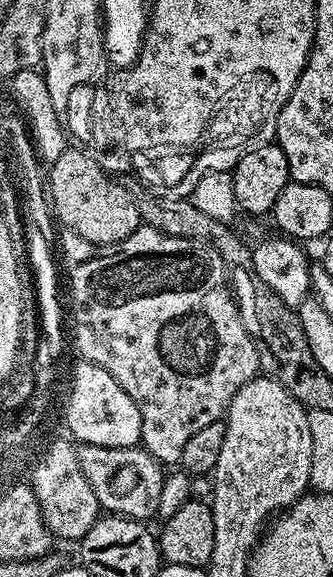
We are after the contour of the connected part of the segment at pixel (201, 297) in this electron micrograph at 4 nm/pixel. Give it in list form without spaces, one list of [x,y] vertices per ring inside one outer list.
[[[141,225],[133,234],[126,236],[126,240],[115,242],[109,246],[99,246],[87,242],[77,234],[68,234],[64,242],[64,262],[68,265],[68,286],[72,289],[72,310],[70,316],[79,321],[80,346],[83,346],[87,359],[110,372],[114,380],[134,400],[138,412],[142,416],[142,432],[140,441],[145,450],[153,455],[161,464],[179,463],[182,448],[186,448],[186,440],[198,432],[198,428],[206,428],[206,424],[221,421],[227,415],[230,400],[251,378],[257,377],[260,370],[260,354],[252,335],[246,332],[244,318],[240,314],[240,307],[236,305],[234,291],[230,285],[230,274],[224,265],[222,256],[214,247],[195,238],[179,238],[158,232],[152,226]]]

